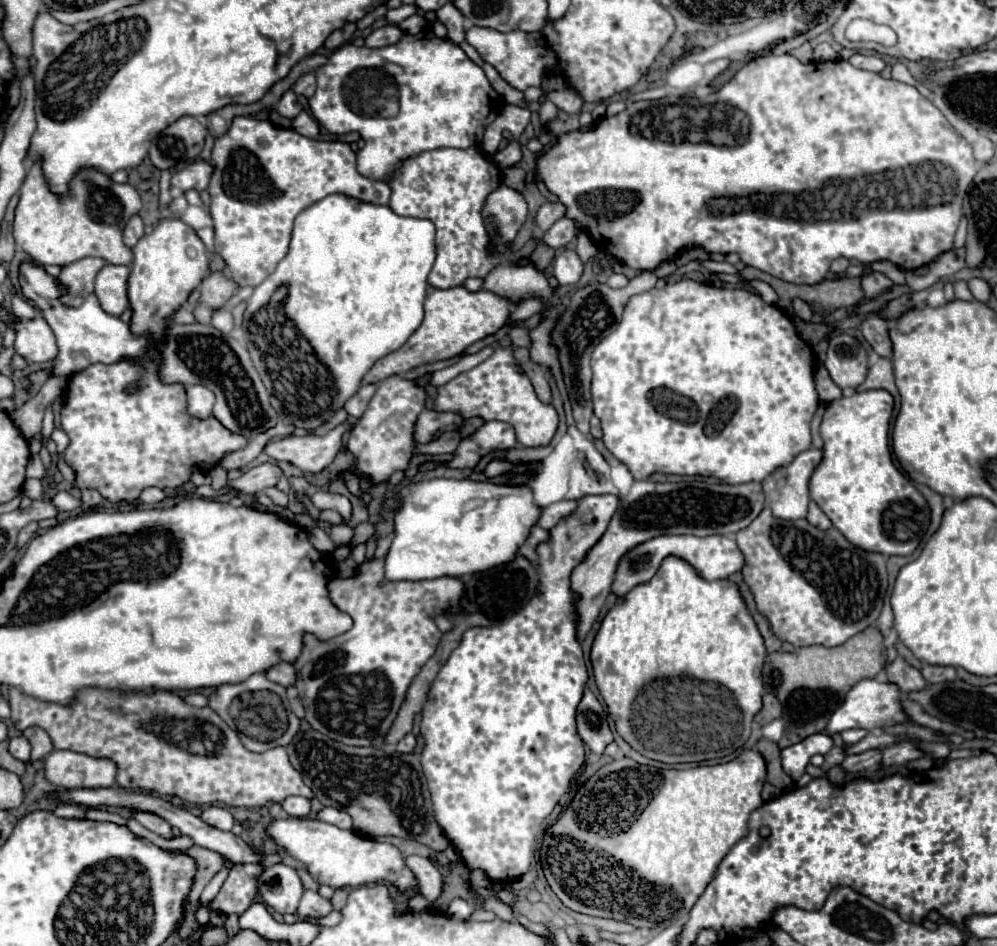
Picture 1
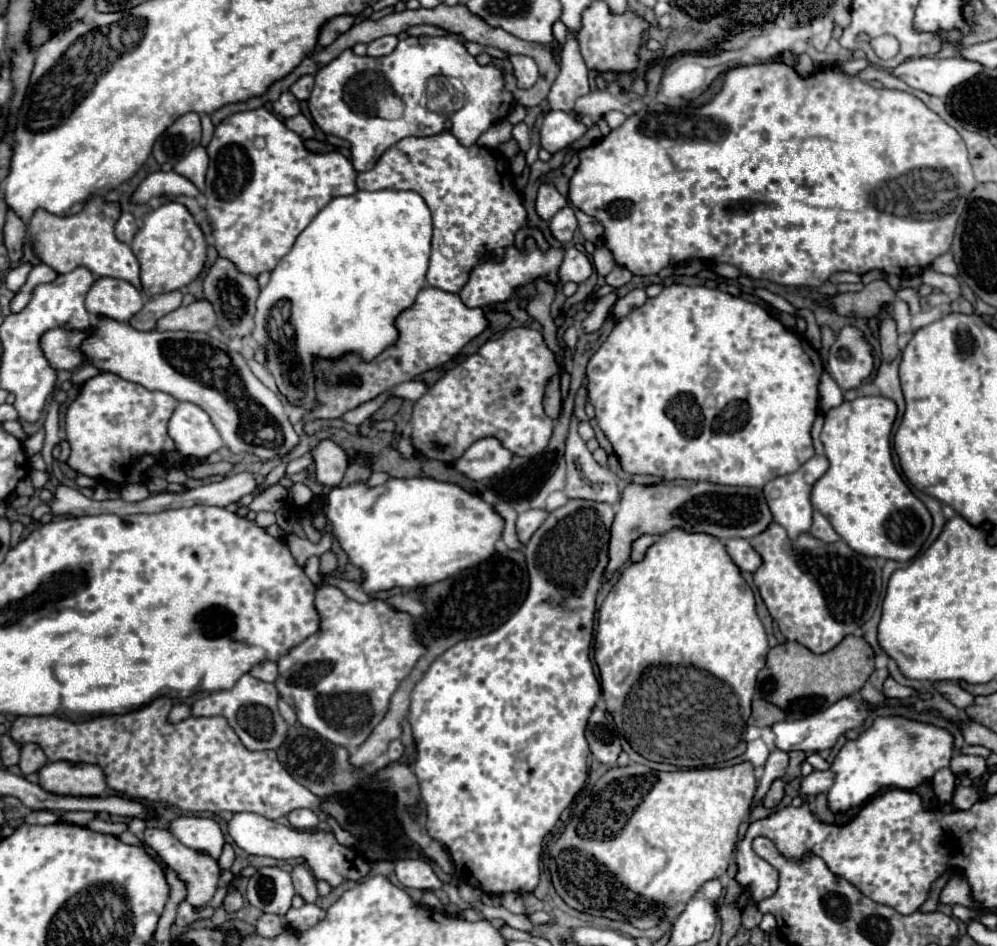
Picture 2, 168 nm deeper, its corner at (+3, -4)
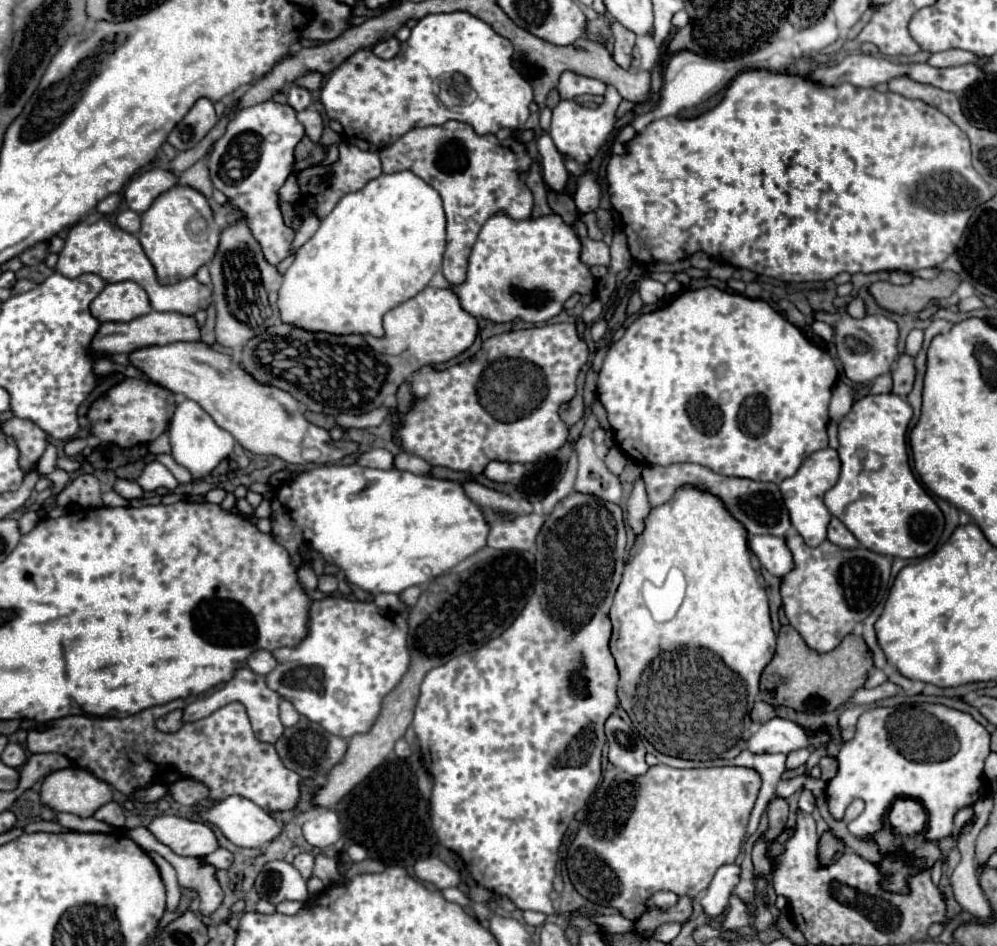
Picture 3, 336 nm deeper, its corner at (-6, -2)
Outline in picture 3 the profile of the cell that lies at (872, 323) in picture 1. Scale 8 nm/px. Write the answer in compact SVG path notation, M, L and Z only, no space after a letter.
M904 352L898 356L896 368L892 370L892 380L894 380L894 388L892 392L898 394L900 398L904 398L910 390L912 390L912 382L914 382L914 360Z

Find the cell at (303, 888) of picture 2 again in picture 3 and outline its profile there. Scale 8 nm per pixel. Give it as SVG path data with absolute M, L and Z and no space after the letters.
M298 854L294 858L294 866L298 868L298 872L302 874L304 880L312 878L312 868L314 868L314 856L312 854Z

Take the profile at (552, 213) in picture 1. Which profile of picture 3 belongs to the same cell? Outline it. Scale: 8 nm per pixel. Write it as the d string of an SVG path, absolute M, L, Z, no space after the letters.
M540 134L538 140L538 150L542 156L542 176L544 176L544 184L552 190L552 192L564 192L566 180L568 180L568 172L564 168L562 156L556 150L552 138L548 134Z

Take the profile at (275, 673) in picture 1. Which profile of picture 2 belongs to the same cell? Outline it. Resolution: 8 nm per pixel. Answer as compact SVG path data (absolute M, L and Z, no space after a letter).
M269 660L267 662L261 662L261 664L253 666L249 670L249 674L255 676L255 678L259 678L259 680L263 680L263 682L273 682L277 678L277 664L275 662L269 662Z

